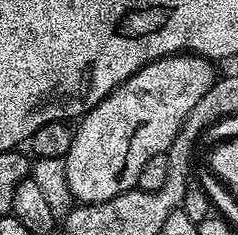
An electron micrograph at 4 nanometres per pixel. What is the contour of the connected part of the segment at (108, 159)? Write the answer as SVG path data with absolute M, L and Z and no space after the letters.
M180 53L145 65L92 111L78 120L73 145L65 157L65 177L76 204L109 201L138 188L141 169L153 157L170 152L193 105L209 93L217 78L216 64L199 55Z

